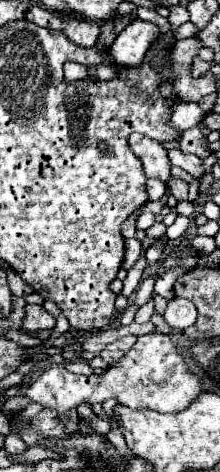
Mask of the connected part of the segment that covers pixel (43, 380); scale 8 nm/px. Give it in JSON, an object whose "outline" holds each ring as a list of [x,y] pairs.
{"outline":[[[149,333],[149,335],[141,335],[137,343],[125,353],[125,357],[121,357],[115,365],[111,365],[101,375],[95,375],[95,373],[75,375],[75,373],[69,373],[63,365],[53,365],[45,369],[23,391],[23,395],[35,403],[41,403],[43,407],[57,409],[57,413],[65,413],[67,409],[77,407],[83,401],[91,405],[103,403],[109,397],[133,409],[147,407],[159,413],[177,413],[189,407],[201,391],[203,389],[201,389],[199,379],[193,373],[189,373],[189,367],[183,361],[171,337],[163,333]]]}

